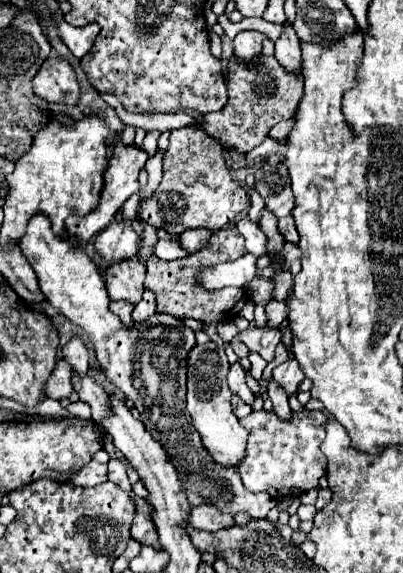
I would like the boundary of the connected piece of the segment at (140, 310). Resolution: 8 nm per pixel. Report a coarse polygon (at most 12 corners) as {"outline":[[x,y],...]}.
{"outline":[[145,292],[135,304],[133,320],[143,322],[155,314],[155,296]]}

